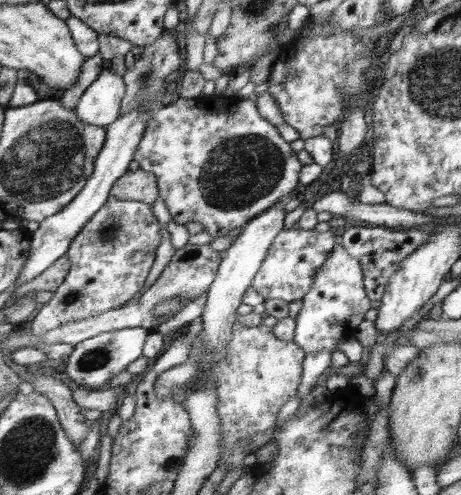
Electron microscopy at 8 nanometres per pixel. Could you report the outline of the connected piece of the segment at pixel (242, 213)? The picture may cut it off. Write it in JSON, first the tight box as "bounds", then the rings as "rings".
{"bounds":[134,96,304,237],"rings":[[[176,96],[174,101],[154,113],[134,153],[140,170],[154,173],[158,193],[164,200],[172,219],[184,224],[188,221],[202,223],[212,237],[226,237],[239,231],[253,217],[284,197],[291,195],[300,181],[304,168],[297,153],[290,149],[290,142],[282,137],[278,128],[262,117],[257,103],[237,96],[200,96],[194,100]]]}

